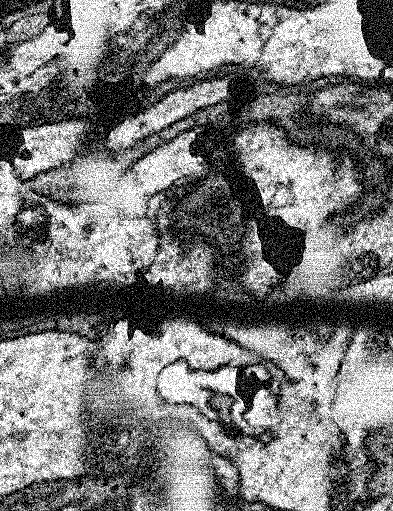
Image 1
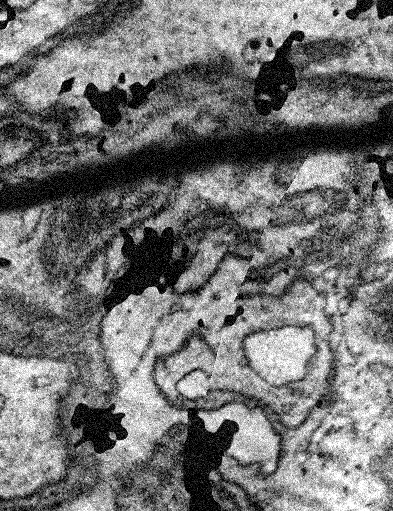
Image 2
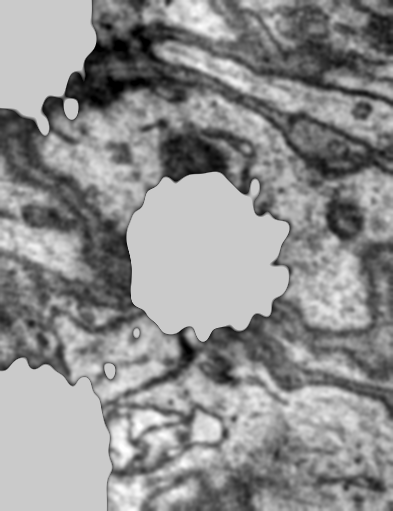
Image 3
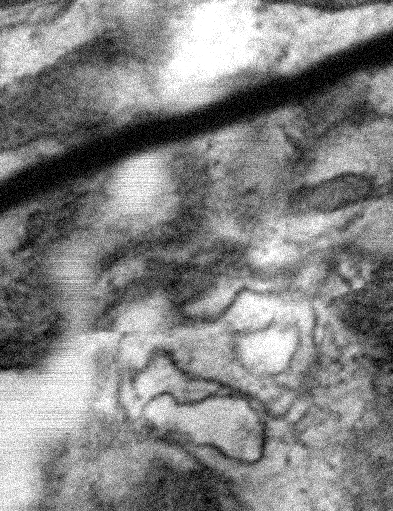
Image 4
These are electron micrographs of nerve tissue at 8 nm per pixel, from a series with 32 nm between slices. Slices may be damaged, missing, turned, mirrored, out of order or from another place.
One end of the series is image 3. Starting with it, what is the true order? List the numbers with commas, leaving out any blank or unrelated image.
3, 1, 4, 2

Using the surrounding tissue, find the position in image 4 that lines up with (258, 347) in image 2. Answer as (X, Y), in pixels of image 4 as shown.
(244, 344)

